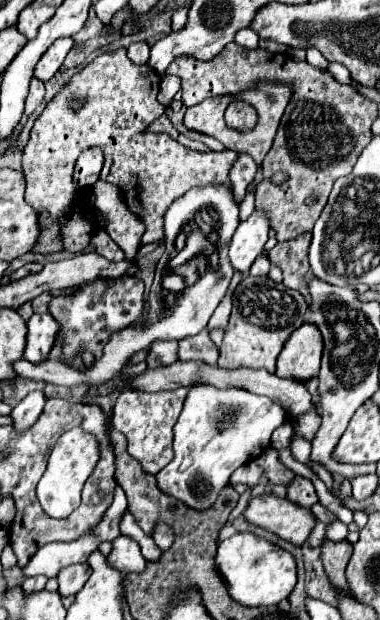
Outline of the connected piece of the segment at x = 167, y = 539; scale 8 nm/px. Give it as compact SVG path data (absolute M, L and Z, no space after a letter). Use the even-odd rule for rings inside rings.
M159 524L159 526L155 528L153 538L155 538L155 544L157 544L161 550L167 550L167 548L173 544L173 530L171 530L169 526L165 526L165 524Z

